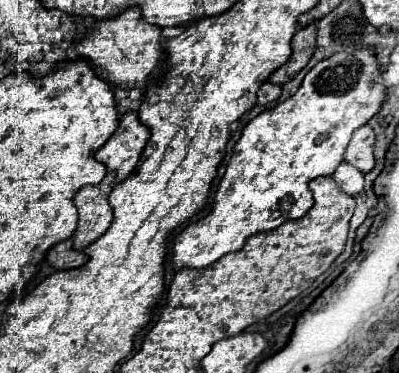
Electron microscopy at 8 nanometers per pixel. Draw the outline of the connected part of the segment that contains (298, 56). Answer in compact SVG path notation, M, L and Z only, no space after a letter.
M308 24L306 28L300 28L292 38L292 54L286 64L282 64L278 70L272 72L268 78L274 84L286 84L292 80L312 58L312 52L316 48L316 24Z

